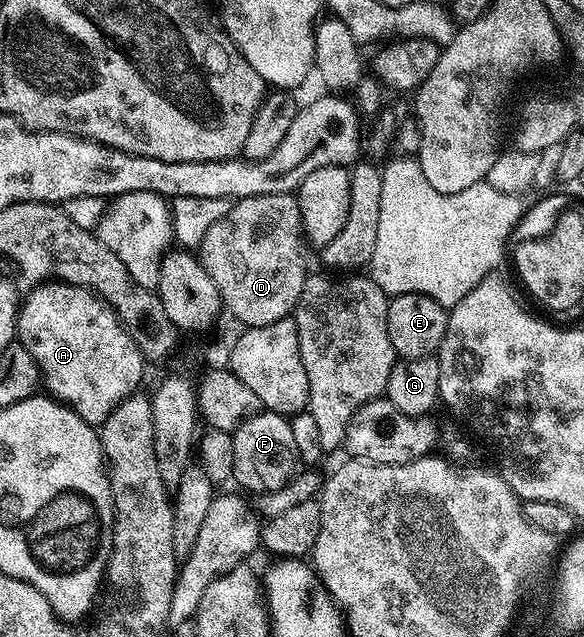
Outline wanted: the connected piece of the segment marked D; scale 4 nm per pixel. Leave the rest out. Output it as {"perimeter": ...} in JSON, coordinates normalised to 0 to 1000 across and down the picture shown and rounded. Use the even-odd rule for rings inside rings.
{"perimeter":[[[503,305],[428,306],[423,312],[397,317],[385,342],[372,345],[358,366],[351,366],[337,389],[337,405],[358,435],[365,435],[365,447],[372,447],[384,484],[390,490],[396,487],[397,498],[416,507],[418,515],[445,513],[467,510],[467,504],[490,501],[503,490],[522,436],[519,388],[522,378],[515,370],[512,314]]]}

